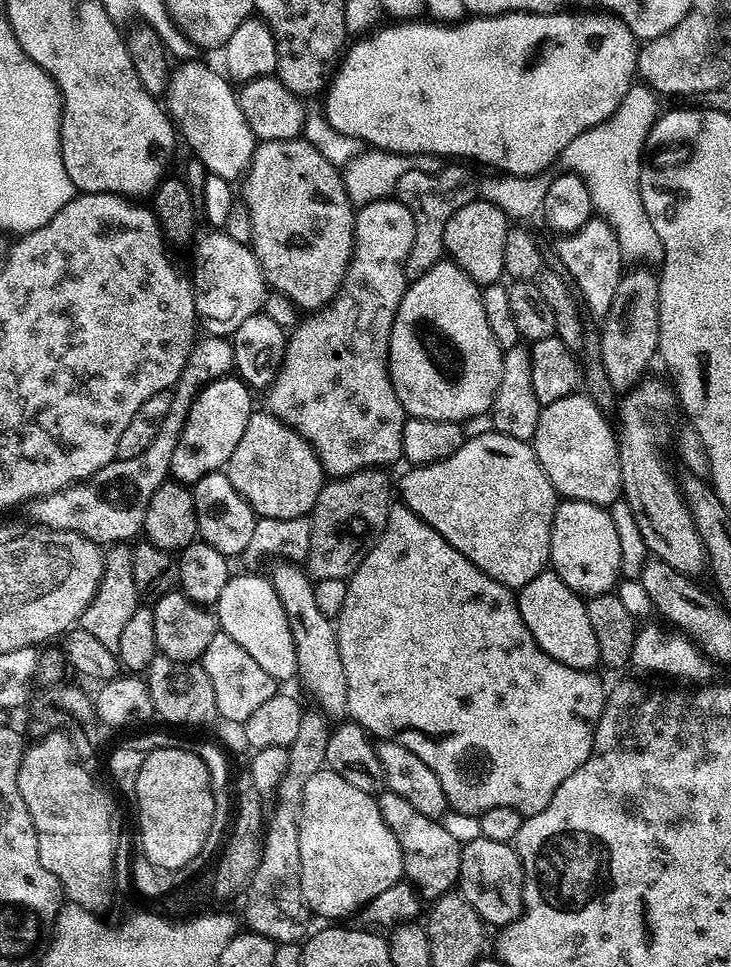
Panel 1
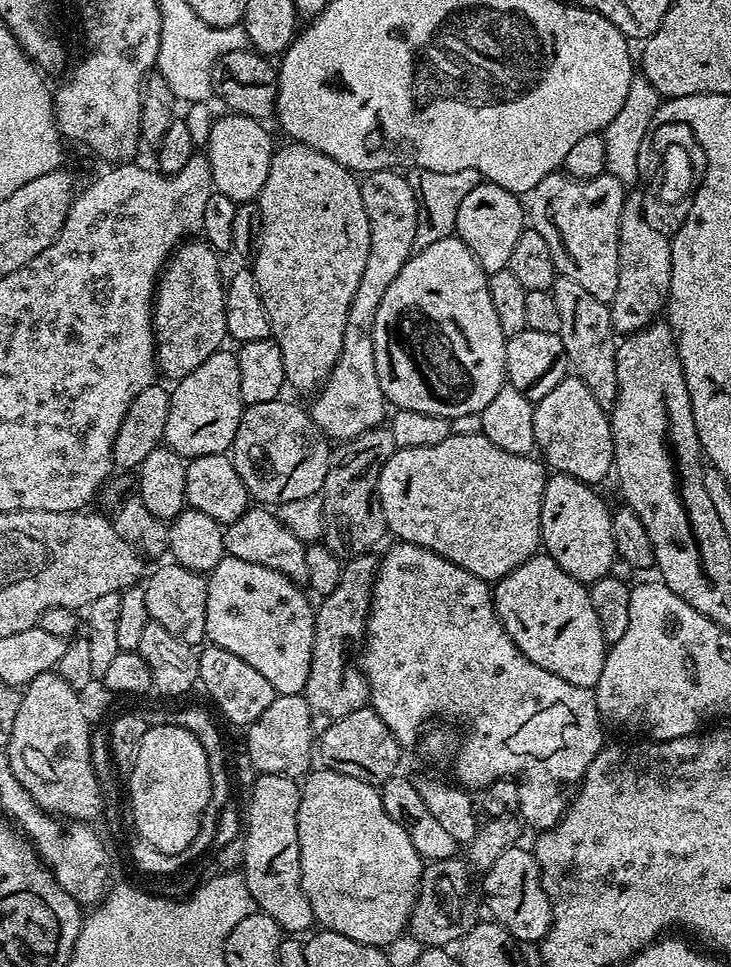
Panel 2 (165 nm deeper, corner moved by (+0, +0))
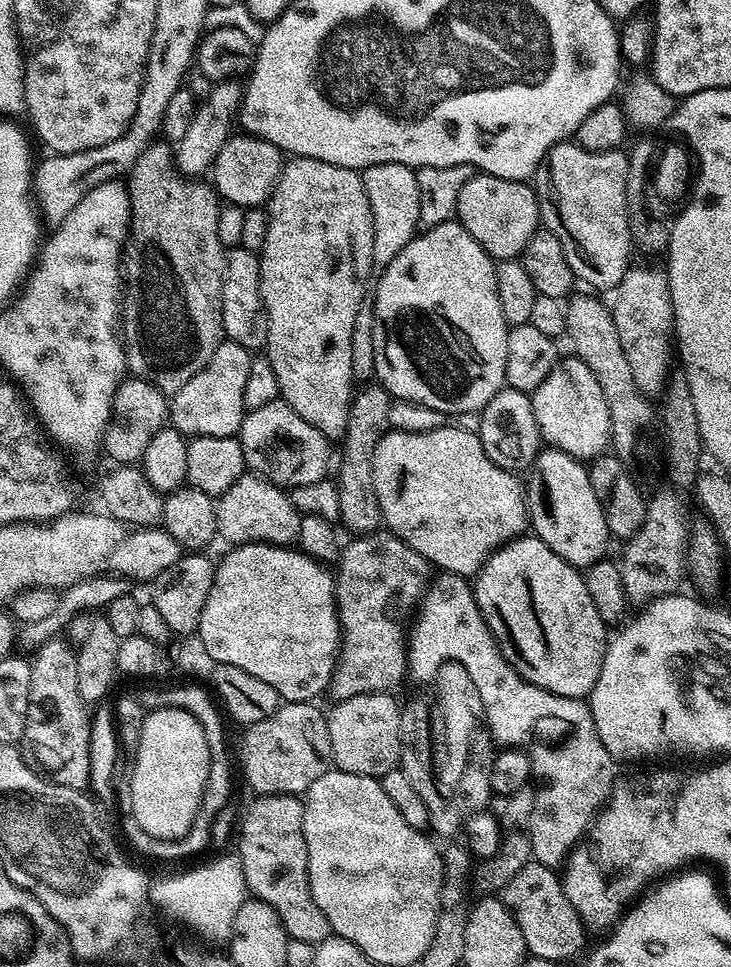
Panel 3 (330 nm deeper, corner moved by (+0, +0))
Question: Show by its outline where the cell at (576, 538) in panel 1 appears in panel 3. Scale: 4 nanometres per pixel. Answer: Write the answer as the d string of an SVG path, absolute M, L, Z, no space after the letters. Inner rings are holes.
M549 447L536 457L534 472L540 475L540 484L544 487L544 492L536 488L526 496L530 528L535 536L577 570L587 570L591 564L605 559L610 533L604 506L598 502L594 486L590 486L587 467L570 454Z

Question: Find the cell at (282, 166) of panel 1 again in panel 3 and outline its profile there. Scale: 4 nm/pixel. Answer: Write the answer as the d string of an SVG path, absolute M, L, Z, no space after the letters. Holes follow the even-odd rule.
M292 156L281 167L280 179L272 190L272 195L267 201L268 229L264 232L264 245L258 248L260 257L260 297L264 303L264 313L268 316L268 343L266 355L270 366L274 366L274 378L278 378L280 387L279 399L292 407L294 414L306 418L314 430L329 440L339 441L346 434L346 422L350 414L350 406L354 395L354 377L352 374L352 335L354 334L354 318L358 318L358 306L366 299L370 292L370 281L374 276L374 222L370 210L370 198L366 198L366 186L363 175L355 168L343 168L325 160L315 160L309 156Z

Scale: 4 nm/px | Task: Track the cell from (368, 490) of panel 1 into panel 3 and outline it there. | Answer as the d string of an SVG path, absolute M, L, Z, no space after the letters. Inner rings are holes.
M368 382L364 389L357 391L352 398L350 414L346 422L346 434L342 438L344 458L340 462L340 473L334 476L338 490L338 506L342 524L352 534L371 534L381 527L382 517L378 498L374 490L374 474L372 473L372 451L374 446L388 428L388 415L393 397L379 382Z

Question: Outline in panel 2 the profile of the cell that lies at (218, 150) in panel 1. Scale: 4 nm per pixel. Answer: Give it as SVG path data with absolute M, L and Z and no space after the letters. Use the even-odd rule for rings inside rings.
M239 114L224 115L228 116L217 115L213 119L206 147L206 155L210 162L210 170L212 171L212 188L217 192L226 194L226 198L237 202L243 202L243 200L255 201L266 182L266 174L270 174L270 162L272 161L274 143L272 144L267 130L264 129L265 125L261 121Z

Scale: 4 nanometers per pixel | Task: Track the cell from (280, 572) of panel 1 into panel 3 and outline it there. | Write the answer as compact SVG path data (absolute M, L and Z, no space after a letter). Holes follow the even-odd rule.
M240 476L228 490L215 501L216 530L219 539L229 540L229 545L279 544L288 546L298 534L301 513L292 505L291 495L285 489L271 484L262 476Z

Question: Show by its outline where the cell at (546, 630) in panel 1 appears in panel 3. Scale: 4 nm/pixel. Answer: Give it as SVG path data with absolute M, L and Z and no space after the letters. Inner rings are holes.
M521 534L488 557L474 577L474 591L497 648L522 679L571 700L591 697L610 632L598 618L577 569L558 558L535 534Z

